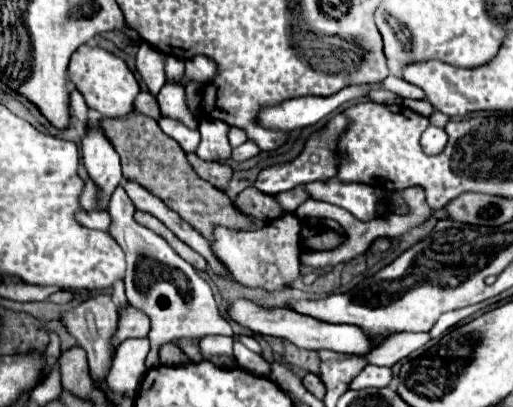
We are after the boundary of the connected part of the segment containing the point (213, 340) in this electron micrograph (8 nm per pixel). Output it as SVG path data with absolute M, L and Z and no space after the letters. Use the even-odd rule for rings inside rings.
M208 336L200 342L204 358L210 358L214 354L226 354L232 356L232 337L227 336Z

